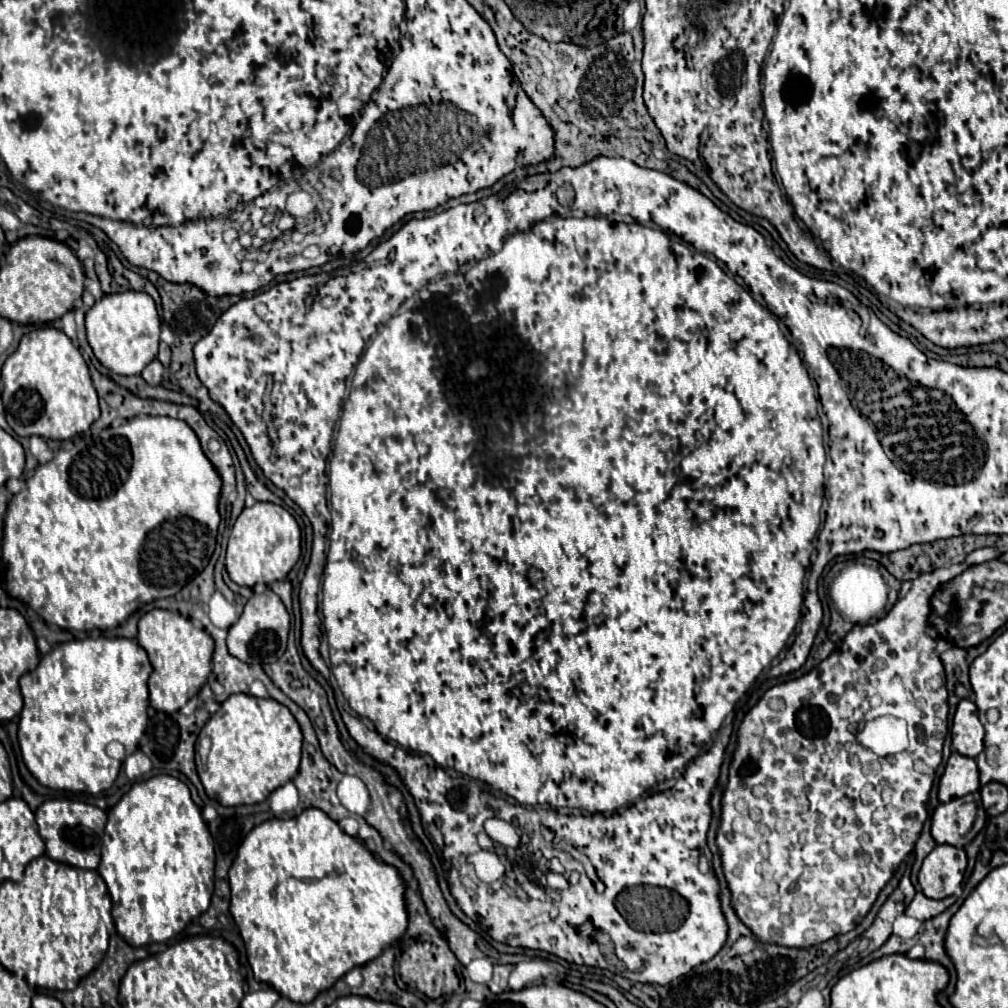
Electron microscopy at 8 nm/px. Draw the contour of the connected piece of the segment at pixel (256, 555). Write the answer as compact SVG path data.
M255 503L249 509L243 509L237 517L231 537L227 543L225 567L237 585L253 587L255 583L271 585L279 579L285 579L291 567L301 555L301 529L297 521L279 505L273 503Z

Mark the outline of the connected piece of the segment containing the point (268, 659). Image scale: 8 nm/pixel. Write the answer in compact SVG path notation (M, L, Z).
M267 589L263 593L255 593L247 601L239 621L229 627L227 647L229 647L229 653L239 661L267 665L277 661L285 653L287 635L289 635L289 613L281 603L281 599L271 589Z

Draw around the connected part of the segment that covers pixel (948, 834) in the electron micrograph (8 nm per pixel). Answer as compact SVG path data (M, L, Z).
M969 793L965 797L957 797L949 803L941 803L931 819L931 837L935 839L937 845L953 845L953 847L965 847L983 827L985 827L987 815L981 805L981 795L979 793Z

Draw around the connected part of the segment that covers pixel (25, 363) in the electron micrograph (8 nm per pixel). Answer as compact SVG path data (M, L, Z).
M37 329L23 335L17 351L3 365L3 405L9 427L19 437L39 435L65 441L91 427L99 419L99 401L87 363L71 339L55 329Z

